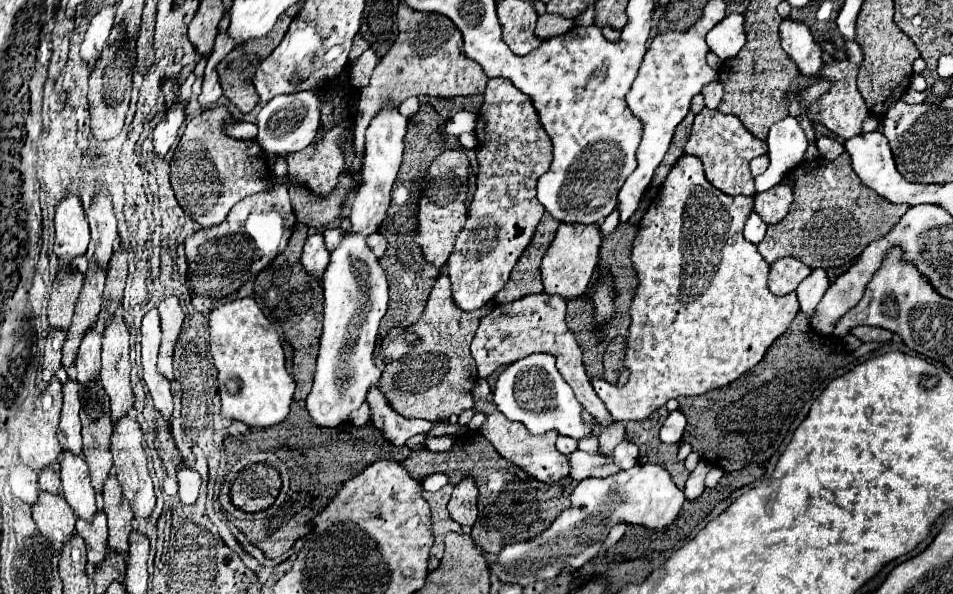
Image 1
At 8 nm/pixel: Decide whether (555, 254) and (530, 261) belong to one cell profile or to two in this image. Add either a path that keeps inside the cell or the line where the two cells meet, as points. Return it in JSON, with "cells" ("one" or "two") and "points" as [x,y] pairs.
{"cells":"two","points":[[543,292],[540,265],[542,259],[544,258],[546,249],[548,249],[550,243],[552,243],[554,237],[556,236],[560,223]]}

